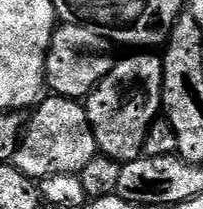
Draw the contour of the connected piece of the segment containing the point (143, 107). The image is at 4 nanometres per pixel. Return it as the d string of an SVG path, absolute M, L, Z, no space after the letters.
M129 53L126 59L118 58L113 64L111 73L103 77L96 89L87 96L84 104L89 114L89 124L95 133L98 152L111 157L121 164L140 159L143 154L143 141L147 137L147 129L158 118L161 111L161 86L163 85L162 56L157 53Z

